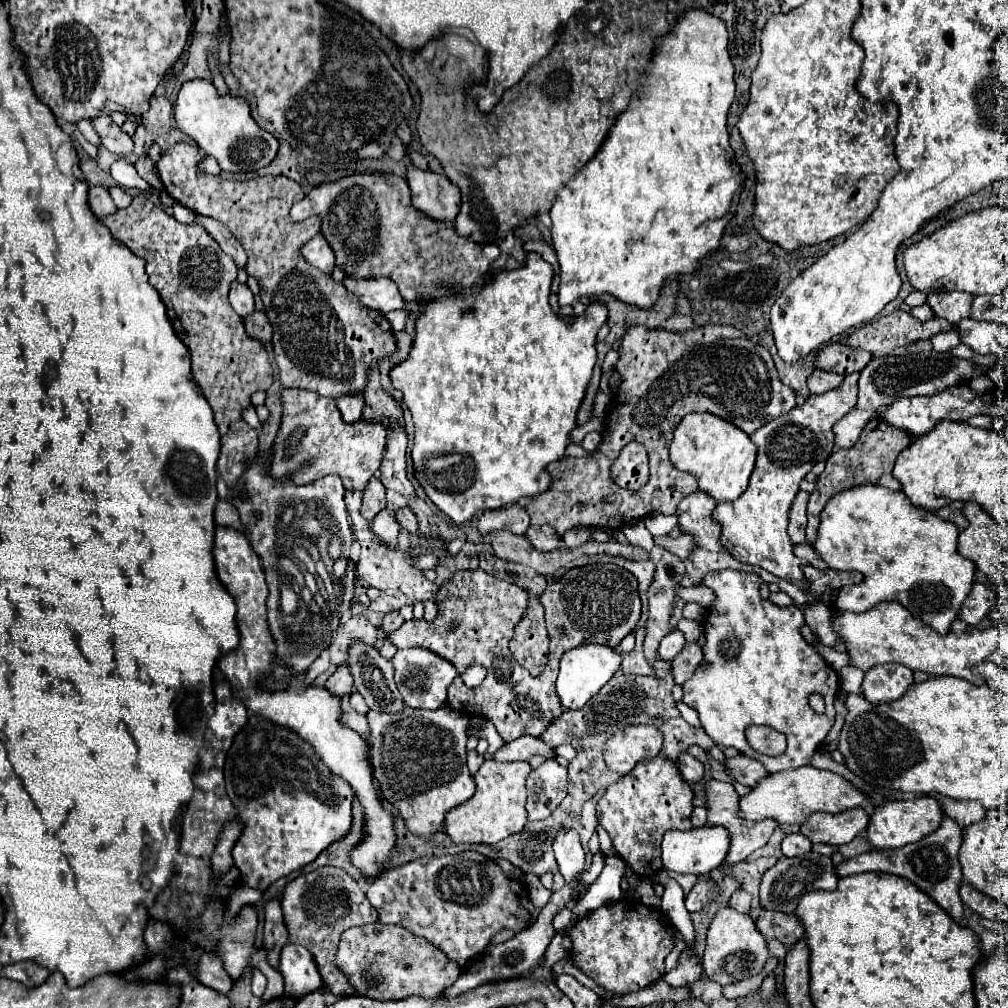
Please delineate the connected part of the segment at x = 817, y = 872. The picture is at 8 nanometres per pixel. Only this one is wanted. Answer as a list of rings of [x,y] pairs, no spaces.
[[[810,851],[810,855],[802,855],[796,859],[788,859],[782,857],[772,869],[768,869],[762,877],[760,883],[760,905],[768,911],[782,911],[782,913],[794,913],[798,899],[808,893],[808,891],[832,891],[836,889],[838,877],[834,873],[834,865],[830,861],[830,857],[818,855],[814,851]]]

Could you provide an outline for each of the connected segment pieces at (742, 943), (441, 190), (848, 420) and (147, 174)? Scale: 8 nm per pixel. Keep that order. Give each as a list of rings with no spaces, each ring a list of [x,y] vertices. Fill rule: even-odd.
[[[732,907],[720,909],[708,927],[708,939],[706,939],[706,949],[704,949],[704,957],[702,957],[704,977],[708,977],[720,985],[736,983],[736,981],[742,981],[746,977],[760,973],[766,959],[768,959],[766,939],[756,931],[752,917],[738,913]]]
[[[406,167],[406,181],[412,193],[412,205],[424,215],[440,221],[454,221],[460,211],[460,191],[446,175]]]
[[[852,409],[848,415],[844,415],[834,427],[834,447],[836,449],[848,449],[858,441],[858,435],[864,427],[864,423],[868,423],[868,419],[872,419],[876,413],[874,411],[860,411],[860,409]]]
[[[146,155],[140,157],[134,167],[144,181],[148,181],[154,189],[160,189],[160,177],[156,175],[156,167],[154,167],[154,161],[150,157],[146,157]]]

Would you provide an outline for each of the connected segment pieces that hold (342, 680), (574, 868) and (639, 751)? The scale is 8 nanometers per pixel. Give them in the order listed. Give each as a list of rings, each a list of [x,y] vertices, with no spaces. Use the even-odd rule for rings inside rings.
[[[338,667],[336,673],[330,675],[330,679],[326,681],[326,689],[328,689],[332,695],[336,695],[336,697],[350,695],[350,693],[354,691],[350,671],[344,671],[344,667]]]
[[[560,827],[554,839],[554,853],[566,883],[572,887],[578,887],[576,877],[584,871],[584,849],[580,845],[578,833],[574,829]]]
[[[630,725],[604,743],[604,761],[610,771],[628,775],[636,763],[654,759],[662,749],[662,735],[652,725]]]

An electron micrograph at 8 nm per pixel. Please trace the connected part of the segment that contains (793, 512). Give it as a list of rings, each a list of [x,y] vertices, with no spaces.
[[[798,491],[796,499],[790,505],[790,513],[788,513],[788,535],[790,541],[794,545],[804,543],[804,527],[806,527],[806,501],[808,501],[808,493],[806,491]]]

